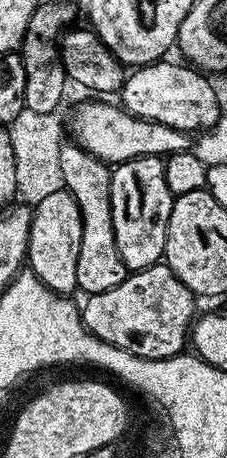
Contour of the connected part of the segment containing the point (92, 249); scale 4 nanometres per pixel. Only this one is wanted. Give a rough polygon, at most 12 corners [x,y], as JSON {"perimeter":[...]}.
{"perimeter":[[62,144],[61,184],[79,203],[75,270],[85,295],[127,270],[112,227],[110,166]]}

